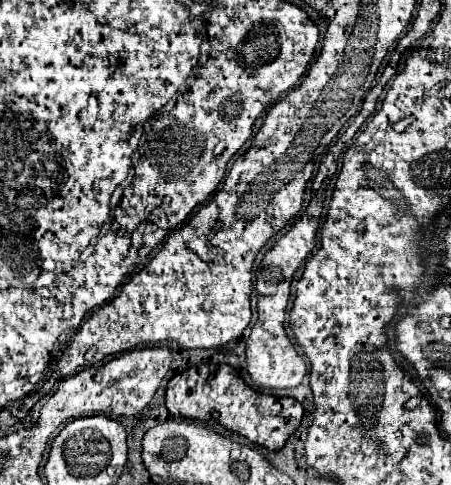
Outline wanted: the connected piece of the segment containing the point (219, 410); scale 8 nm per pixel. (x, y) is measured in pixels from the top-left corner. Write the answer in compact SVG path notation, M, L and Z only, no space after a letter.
M196 365L174 375L166 387L166 409L196 421L216 421L232 433L270 451L280 451L302 421L302 405L290 397L260 395L250 389L228 365Z

